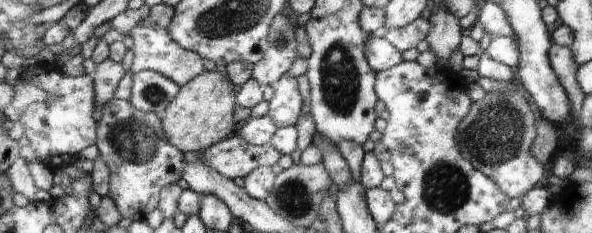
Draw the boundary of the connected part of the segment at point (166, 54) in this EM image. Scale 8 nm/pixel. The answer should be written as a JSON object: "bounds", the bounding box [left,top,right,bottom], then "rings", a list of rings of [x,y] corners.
{"bounds":[128,25,204,88],"rings":[[[137,25],[130,31],[130,36],[134,40],[134,59],[132,67],[128,70],[132,75],[150,69],[156,71],[171,79],[179,88],[189,83],[194,77],[200,76],[204,67],[202,67],[201,54],[196,55],[192,50],[182,49],[178,42],[175,42],[168,29],[160,27],[140,27]]]}

